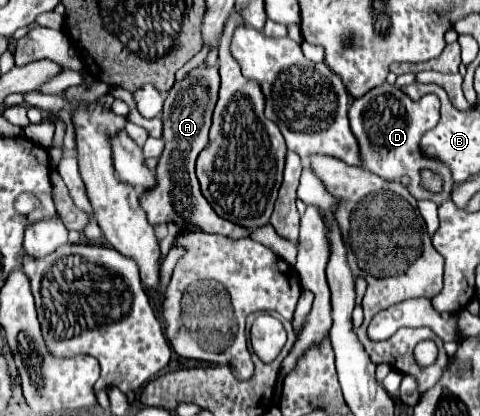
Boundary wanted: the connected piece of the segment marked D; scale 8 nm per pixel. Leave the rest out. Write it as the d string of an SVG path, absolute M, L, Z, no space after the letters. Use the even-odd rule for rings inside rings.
M383 84L373 90L369 90L365 96L357 98L351 108L349 108L349 120L351 120L351 130L359 138L359 146L363 150L363 168L369 172L375 172L381 178L395 180L407 174L411 178L411 188L413 196L417 200L433 200L435 204L443 202L443 198L451 196L451 172L443 162L431 160L421 154L419 150L419 140L421 136L431 130L441 116L441 102L435 94L425 94L421 100L413 102L407 98L397 86L393 84ZM421 170L433 170L435 174L443 176L443 190L441 192L429 192L421 184Z

